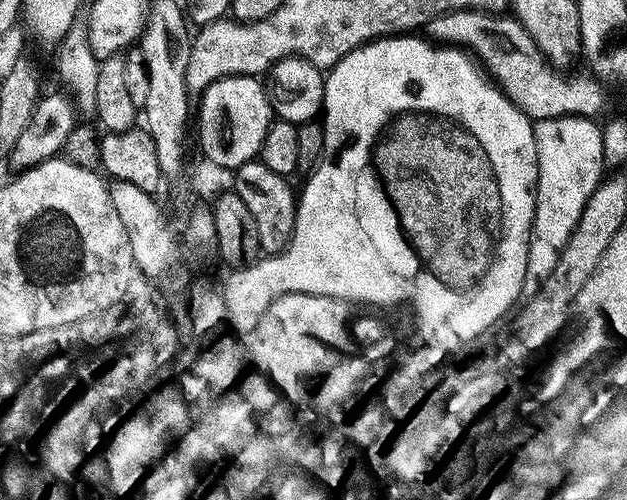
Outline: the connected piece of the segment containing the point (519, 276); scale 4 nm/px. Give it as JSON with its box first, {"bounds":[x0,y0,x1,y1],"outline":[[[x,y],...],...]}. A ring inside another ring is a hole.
{"bounds":[223,34,537,385],"outline":[[[406,34],[374,40],[371,44],[355,49],[328,73],[323,113],[325,149],[317,167],[306,179],[310,180],[306,182],[305,189],[300,189],[295,234],[291,238],[289,249],[279,256],[261,258],[234,271],[237,273],[223,287],[227,324],[234,328],[232,331],[238,337],[245,338],[252,334],[259,326],[263,314],[267,314],[269,307],[284,296],[326,296],[347,300],[354,306],[372,306],[373,298],[369,298],[369,292],[393,292],[393,296],[389,296],[389,300],[385,302],[385,310],[395,310],[400,304],[410,304],[417,315],[413,349],[399,360],[404,379],[409,379],[413,384],[440,385],[445,382],[440,380],[447,379],[464,362],[465,356],[461,351],[468,344],[475,343],[480,336],[487,335],[513,307],[518,307],[517,299],[521,292],[526,291],[527,254],[533,219],[537,213],[534,125],[505,97],[500,87],[495,86],[472,55],[461,50],[442,50],[428,39],[416,40],[417,38],[416,35]]]}

